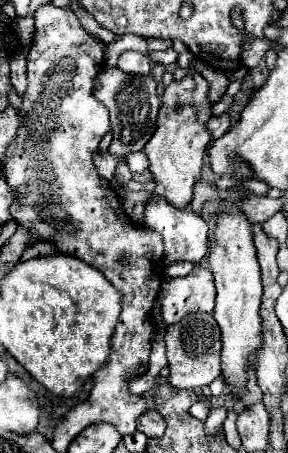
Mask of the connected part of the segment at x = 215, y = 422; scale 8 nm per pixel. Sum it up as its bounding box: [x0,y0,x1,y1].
[206,408,226,436]

